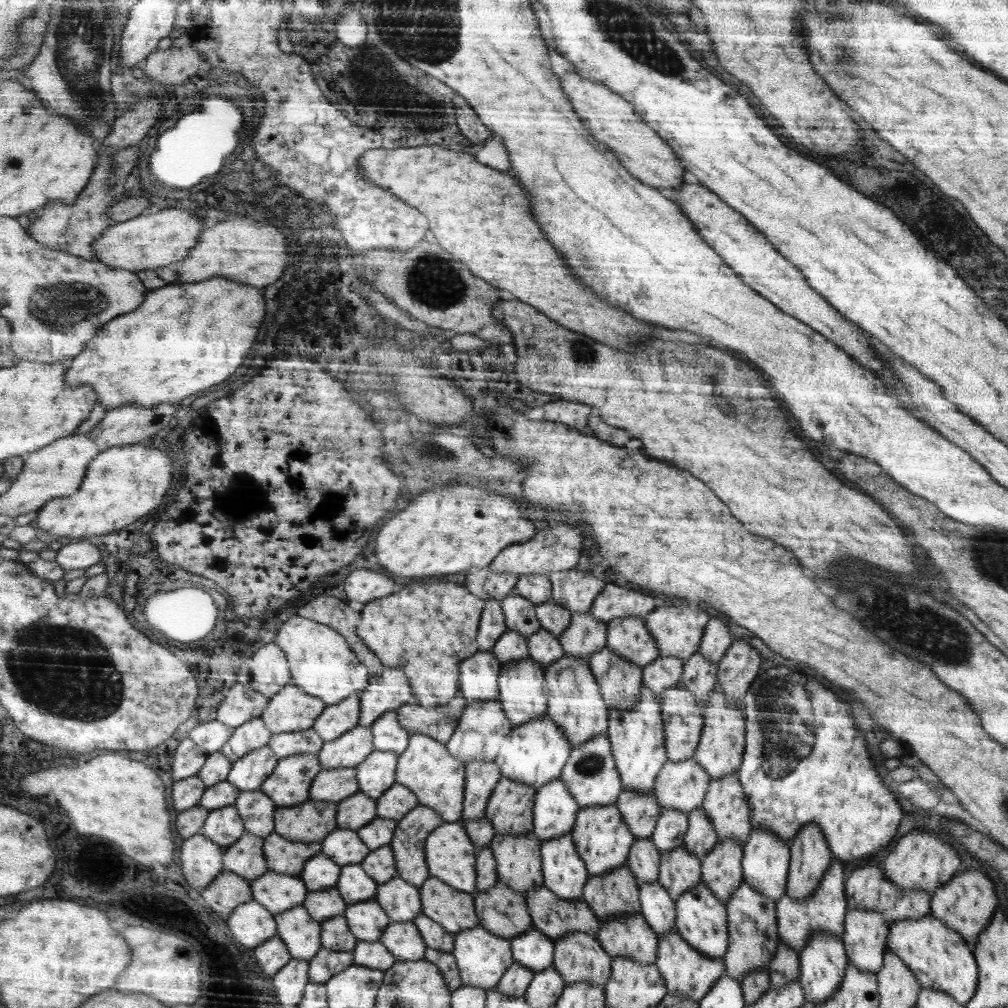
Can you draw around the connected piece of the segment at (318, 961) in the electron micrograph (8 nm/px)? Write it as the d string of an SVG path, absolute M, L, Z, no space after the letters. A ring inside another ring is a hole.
M321 948L310 960L310 982L325 985L332 976L336 976L353 964L352 951L336 952Z

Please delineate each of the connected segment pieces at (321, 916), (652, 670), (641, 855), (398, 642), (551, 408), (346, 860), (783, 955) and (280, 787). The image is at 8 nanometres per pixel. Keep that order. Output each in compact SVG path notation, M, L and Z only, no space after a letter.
M335 887L309 892L305 898L304 905L310 918L320 923L328 920L328 918L343 916L345 908L347 907L346 902L342 900L342 897Z
M659 655L654 662L644 667L644 688L652 691L660 704L664 692L680 683L683 664L680 658Z
M652 838L636 840L629 852L627 866L634 872L638 884L659 880L660 852Z
M424 582L404 586L400 592L390 594L388 598L378 598L364 604L361 610L360 624L357 633L365 641L366 646L382 658L385 668L396 668L404 672L410 682L412 695L419 706L430 709L446 705L460 693L458 666L462 660L477 653L476 632L480 624L480 614L484 610L485 599L472 596L464 586L456 586L452 582Z
M555 400L542 406L544 420L556 420L572 430L584 431L586 420L590 416L590 408L586 404L578 404L567 400Z
M336 829L322 841L321 853L338 866L359 864L369 856L370 850L354 830Z
M778 942L776 954L772 957L768 969L771 986L774 986L776 990L780 990L780 988L784 988L786 984L790 984L790 982L794 982L794 980L799 980L799 955L794 949L788 948L788 946L782 942Z
M316 754L280 758L259 790L274 802L276 808L301 805L310 800L313 781L321 769L321 760Z

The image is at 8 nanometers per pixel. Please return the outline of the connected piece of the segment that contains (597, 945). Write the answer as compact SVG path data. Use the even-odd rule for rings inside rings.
M566 934L554 941L553 968L562 974L565 986L578 982L605 986L612 976L610 957L594 934Z

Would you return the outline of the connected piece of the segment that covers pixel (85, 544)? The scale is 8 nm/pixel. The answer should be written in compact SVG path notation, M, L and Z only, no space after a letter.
M87 539L74 540L58 550L56 560L66 572L88 569L102 562L102 550Z

